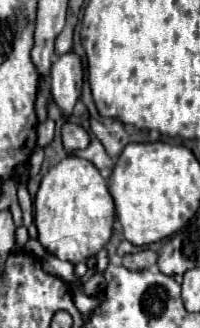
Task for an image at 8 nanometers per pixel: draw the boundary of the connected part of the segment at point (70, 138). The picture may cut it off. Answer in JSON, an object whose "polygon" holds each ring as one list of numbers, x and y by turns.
{"polygon":[[65,123,63,125,63,129,61,129,61,137,63,137,63,147,65,147,65,151,81,151,81,149,85,149,87,145,89,145,89,141,91,141,91,137,89,137,89,133,83,129,83,127,79,127,79,125,75,125,75,123]]}

